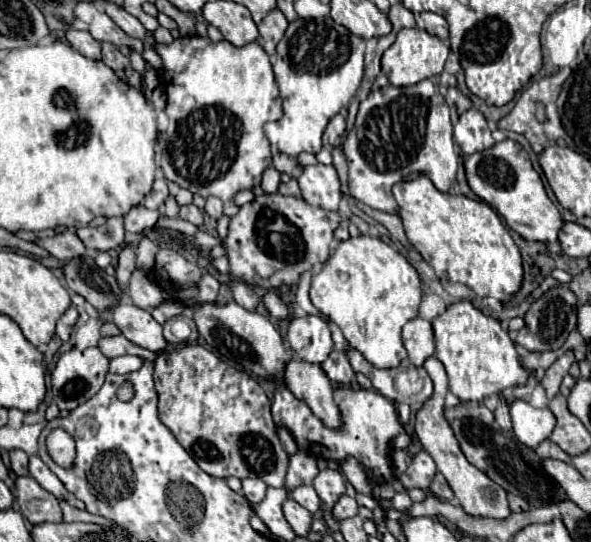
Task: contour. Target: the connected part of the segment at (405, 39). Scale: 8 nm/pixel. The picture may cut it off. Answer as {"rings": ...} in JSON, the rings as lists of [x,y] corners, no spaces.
{"rings":[[[400,29],[396,41],[382,55],[382,71],[388,75],[390,83],[396,87],[416,85],[422,79],[442,73],[448,51],[450,49],[442,39],[426,33],[424,29]]]}

